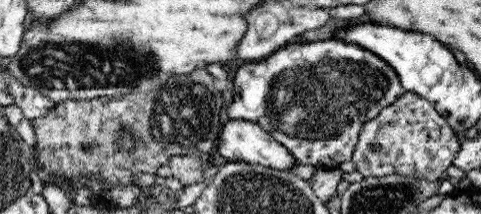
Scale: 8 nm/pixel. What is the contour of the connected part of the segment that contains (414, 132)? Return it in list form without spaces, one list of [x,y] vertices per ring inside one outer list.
[[[406,91],[394,104],[384,108],[377,118],[365,121],[351,161],[355,163],[356,171],[359,171],[364,177],[385,177],[395,173],[395,176],[420,177],[426,181],[440,181],[445,178],[447,167],[453,165],[455,155],[460,150],[461,138],[447,122],[447,119],[435,110],[430,101],[416,93]]]

